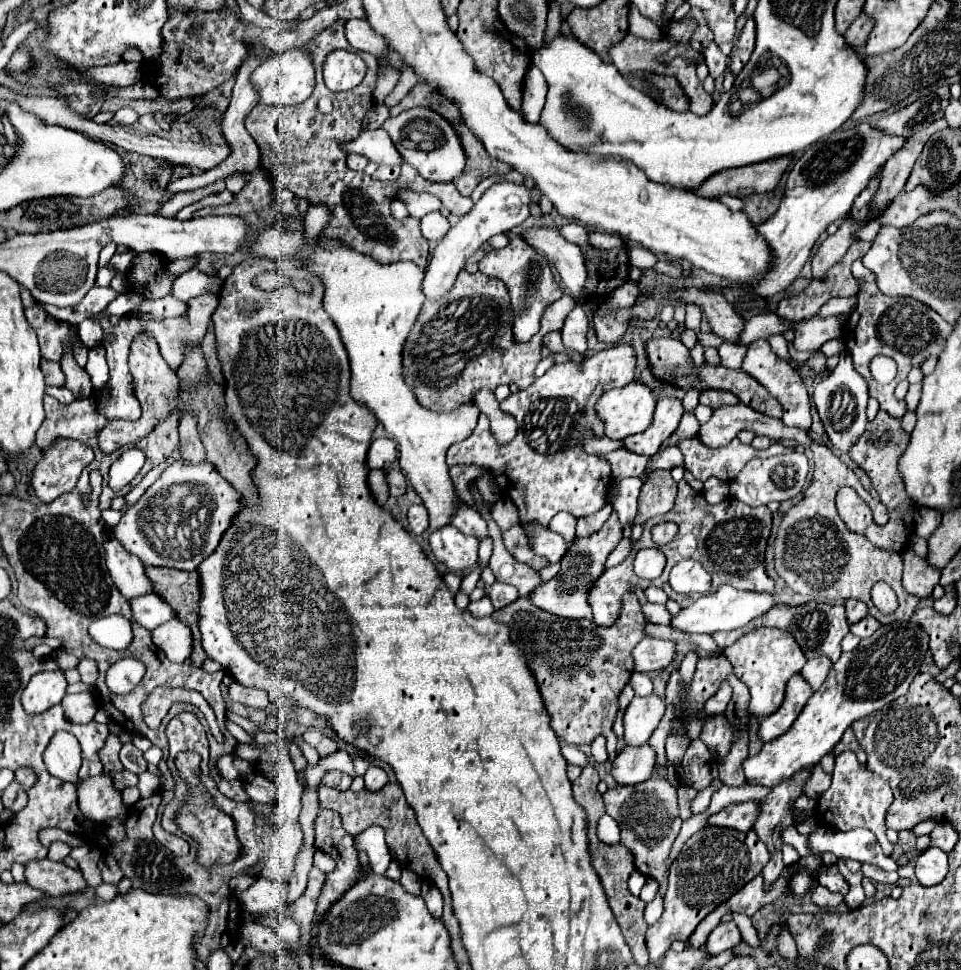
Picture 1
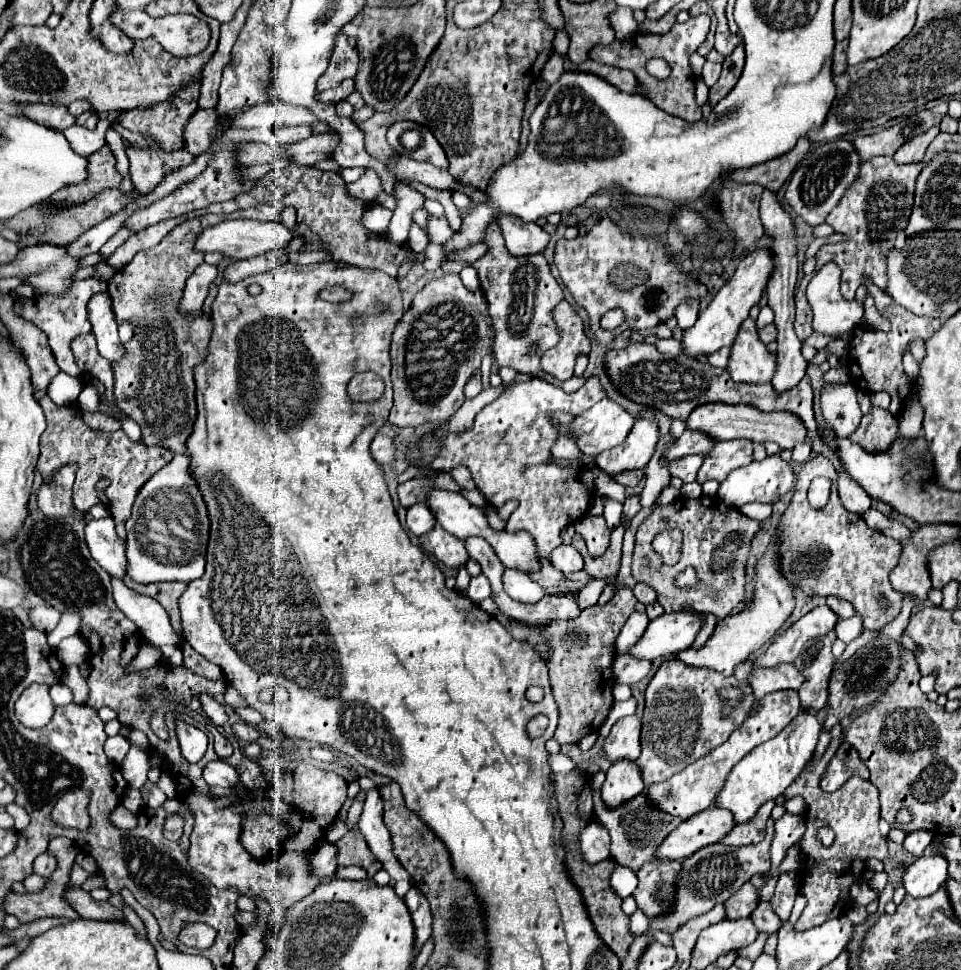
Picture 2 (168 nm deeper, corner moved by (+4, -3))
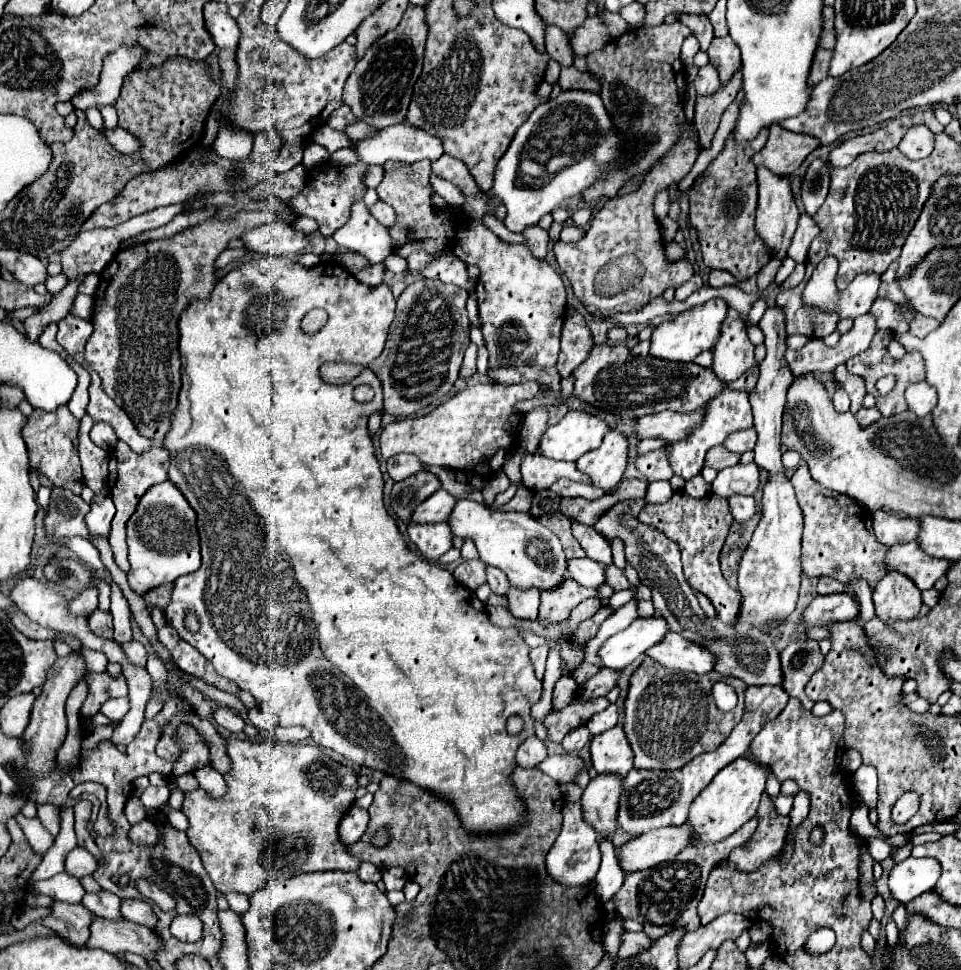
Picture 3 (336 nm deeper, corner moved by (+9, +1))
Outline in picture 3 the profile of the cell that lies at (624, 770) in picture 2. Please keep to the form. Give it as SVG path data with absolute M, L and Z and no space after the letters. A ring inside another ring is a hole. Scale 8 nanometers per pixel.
M596 776L590 780L582 794L582 812L584 820L596 828L600 838L612 838L616 832L616 812L618 812L618 798L620 798L622 776Z

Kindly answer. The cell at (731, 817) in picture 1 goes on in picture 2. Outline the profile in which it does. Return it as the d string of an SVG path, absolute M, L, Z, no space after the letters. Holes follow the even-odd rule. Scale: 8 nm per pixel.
M707 808L705 812L697 812L689 820L683 820L659 846L657 858L683 860L685 856L697 852L699 848L719 842L733 830L733 814L725 812L725 808Z

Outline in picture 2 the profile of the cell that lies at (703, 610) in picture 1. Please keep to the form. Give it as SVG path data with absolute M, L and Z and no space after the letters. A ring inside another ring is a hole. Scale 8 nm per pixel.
M695 610L669 612L651 620L641 640L629 650L637 658L655 660L689 648L705 624L705 614Z

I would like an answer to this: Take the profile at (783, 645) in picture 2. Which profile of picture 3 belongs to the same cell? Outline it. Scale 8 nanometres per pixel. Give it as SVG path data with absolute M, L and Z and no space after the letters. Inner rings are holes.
M838 592L838 594L826 594L816 596L810 606L804 612L804 624L802 628L808 630L810 626L826 626L830 622L846 622L856 620L860 614L860 606L854 598L854 592Z

